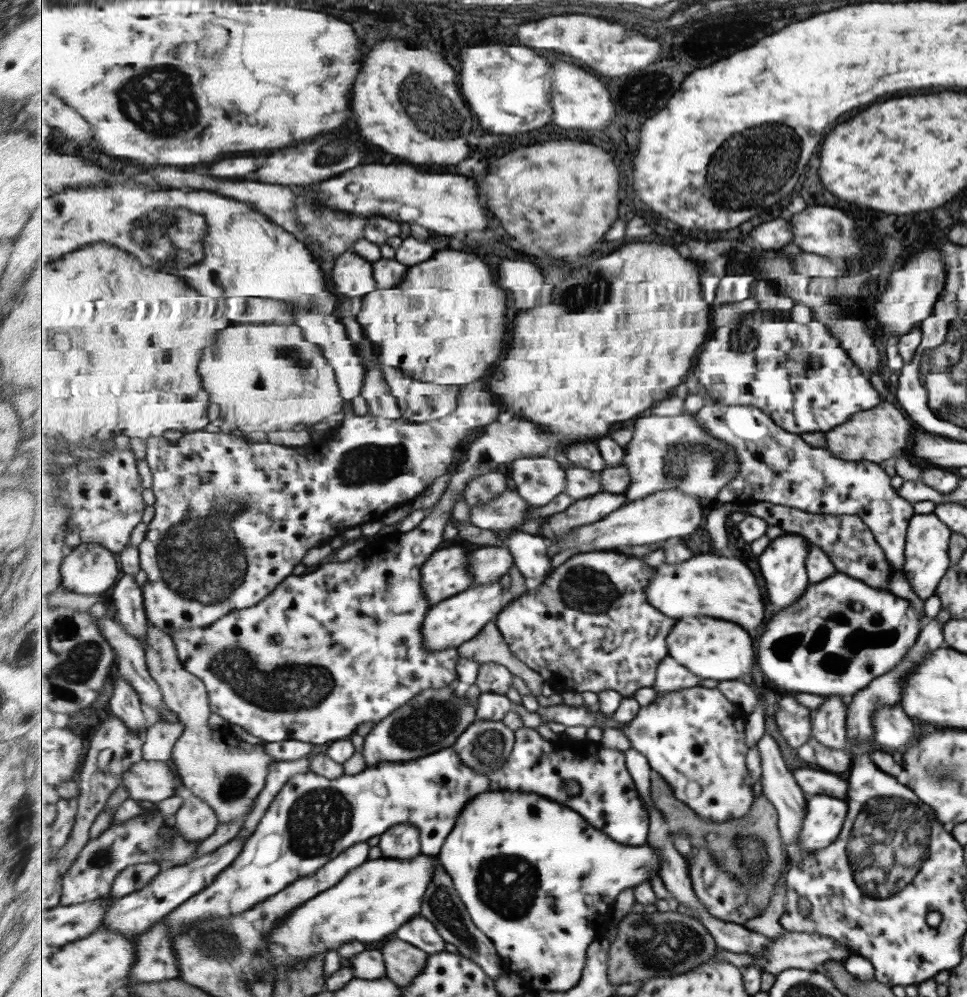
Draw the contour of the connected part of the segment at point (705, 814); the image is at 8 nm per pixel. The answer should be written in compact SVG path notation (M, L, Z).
M703 684L676 691L656 692L656 698L645 708L641 708L638 715L630 722L623 724L604 716L609 729L618 729L622 736L629 739L631 746L640 754L645 755L650 766L660 773L667 783L675 790L675 796L689 805L704 820L711 820L723 824L727 820L743 818L751 812L755 804L753 792L753 776L747 768L747 752L749 746L745 742L745 726L747 714L741 712L734 701L727 700L727 696L719 687L709 688Z

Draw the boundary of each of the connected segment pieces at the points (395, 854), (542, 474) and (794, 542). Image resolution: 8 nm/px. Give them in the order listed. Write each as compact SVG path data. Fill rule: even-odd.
M399 824L382 834L379 848L383 856L399 860L415 860L422 856L421 830L413 824Z
M520 458L509 466L513 487L531 506L547 506L567 490L567 473L553 458Z
M786 533L779 536L777 540L770 541L771 546L758 557L762 578L764 579L767 596L769 598L770 610L779 610L793 605L805 587L807 587L807 574L805 572L805 557L809 551L809 542L799 534Z

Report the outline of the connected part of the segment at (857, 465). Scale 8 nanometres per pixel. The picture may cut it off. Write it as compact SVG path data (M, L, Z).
M714 402L705 405L695 413L699 423L717 439L729 443L737 449L739 472L727 487L719 492L717 503L730 502L736 505L749 506L755 502L771 502L782 506L801 509L807 513L821 515L853 515L862 518L863 524L871 531L883 556L897 570L903 566L903 548L905 530L909 518L914 516L912 504L905 501L895 489L889 485L890 477L878 463L869 461L848 461L831 455L828 448L811 448L800 435L781 428L772 417L757 407L733 405L727 406Z

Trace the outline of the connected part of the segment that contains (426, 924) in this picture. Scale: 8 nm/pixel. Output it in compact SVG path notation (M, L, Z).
M415 916L415 920L407 924L407 928L401 928L397 932L397 938L405 938L408 943L422 948L431 955L445 951L448 943L435 928L435 924L423 916Z

